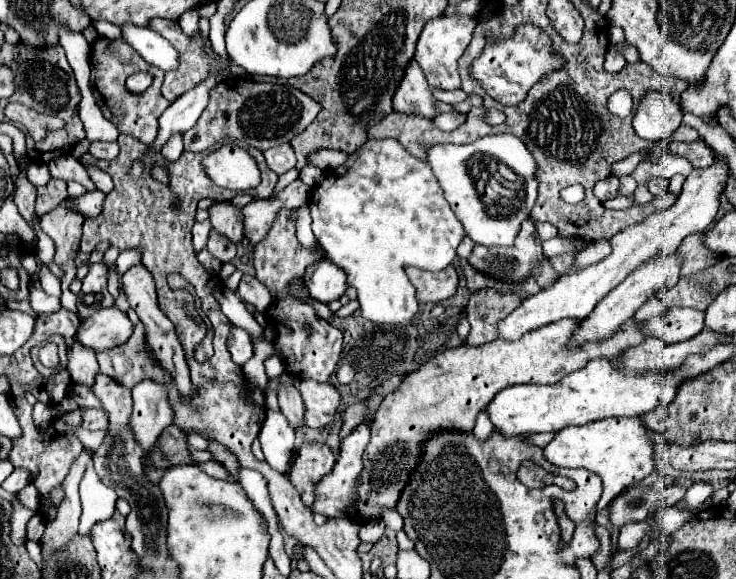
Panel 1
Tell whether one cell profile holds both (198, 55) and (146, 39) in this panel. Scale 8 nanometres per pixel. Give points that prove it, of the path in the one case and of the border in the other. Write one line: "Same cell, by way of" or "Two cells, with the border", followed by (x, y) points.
Two cells, with the border (149, 26), (153, 31), (162, 35), (167, 41), (170, 41), (171, 45), (176, 47), (178, 54), (180, 54), (178, 69), (164, 74)

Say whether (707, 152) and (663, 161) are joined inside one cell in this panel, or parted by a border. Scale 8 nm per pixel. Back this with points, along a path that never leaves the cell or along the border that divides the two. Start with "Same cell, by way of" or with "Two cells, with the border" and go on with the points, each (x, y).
Two cells, with the border (667, 146), (668, 150), (672, 154), (677, 154), (679, 157), (684, 157), (687, 161), (689, 161), (689, 163), (694, 168)

